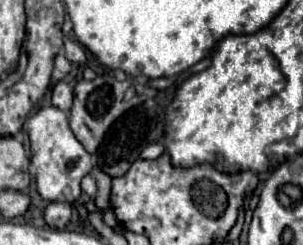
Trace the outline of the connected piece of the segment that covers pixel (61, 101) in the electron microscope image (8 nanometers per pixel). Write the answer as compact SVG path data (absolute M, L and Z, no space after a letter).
M63 81L55 83L55 87L53 87L53 105L63 109L63 111L69 111L71 103L73 103L73 89Z

